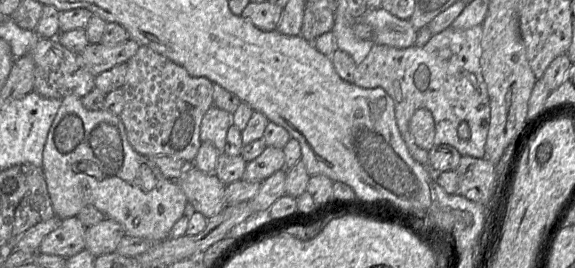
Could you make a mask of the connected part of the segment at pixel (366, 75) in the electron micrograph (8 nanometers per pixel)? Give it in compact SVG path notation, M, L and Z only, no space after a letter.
M482 24L466 30L454 29L450 26L432 35L423 47L413 45L396 48L374 43L364 60L356 67L353 81L355 85L362 88L380 87L392 98L401 137L412 158L424 166L428 165L428 151L417 146L409 132L409 121L419 108L426 108L432 113L435 123L434 145L451 145L461 156L483 159L485 155L485 143L490 124L490 100L480 65L482 29Z

